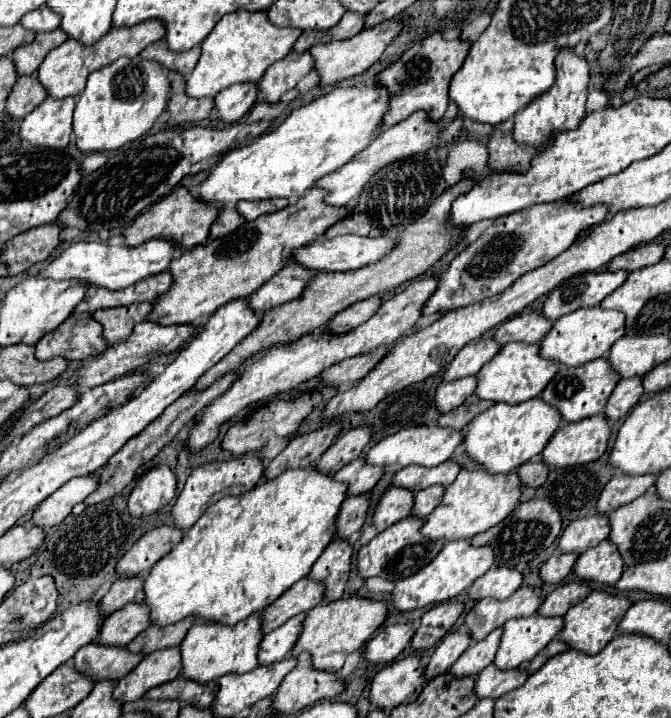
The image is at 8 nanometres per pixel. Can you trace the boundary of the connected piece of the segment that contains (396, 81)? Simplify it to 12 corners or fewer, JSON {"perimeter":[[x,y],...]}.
{"perimeter":[[432,33],[376,81],[384,127],[424,109],[438,121],[470,41]]}

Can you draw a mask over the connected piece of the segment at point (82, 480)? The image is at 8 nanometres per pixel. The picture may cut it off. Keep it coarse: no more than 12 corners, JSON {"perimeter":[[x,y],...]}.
{"perimeter":[[74,477],[44,505],[34,509],[32,525],[60,525],[78,501],[96,487],[98,477]]}

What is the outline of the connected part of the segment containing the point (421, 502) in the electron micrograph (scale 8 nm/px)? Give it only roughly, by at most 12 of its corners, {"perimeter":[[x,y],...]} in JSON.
{"perimeter":[[428,487],[414,495],[412,515],[428,517],[440,503],[444,487]]}

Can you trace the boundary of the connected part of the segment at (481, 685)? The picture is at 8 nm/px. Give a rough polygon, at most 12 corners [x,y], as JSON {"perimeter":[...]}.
{"perimeter":[[488,665],[474,685],[478,699],[498,699],[526,681],[526,673]]}

